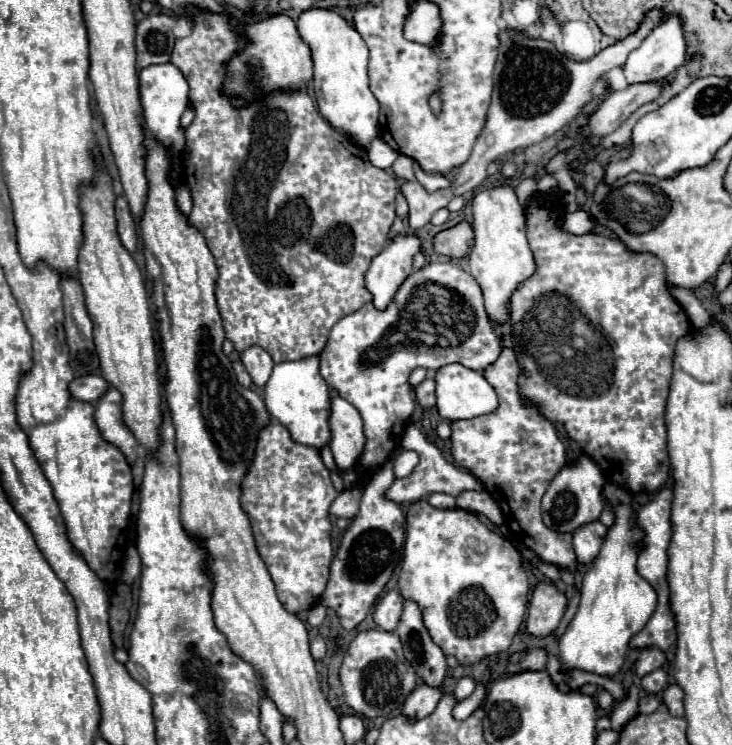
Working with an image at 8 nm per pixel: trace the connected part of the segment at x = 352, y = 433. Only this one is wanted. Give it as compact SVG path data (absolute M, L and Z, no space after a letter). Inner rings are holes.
M341 396L331 398L331 430L333 442L331 452L339 468L355 468L359 464L359 456L365 448L365 432L363 432L363 418L359 410L343 400Z

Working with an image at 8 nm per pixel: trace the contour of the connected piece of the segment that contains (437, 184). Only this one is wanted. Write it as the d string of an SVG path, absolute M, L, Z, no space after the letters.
M417 162L413 164L413 168L415 168L415 178L423 184L423 188L425 188L429 194L431 194L431 192L435 192L435 190L439 190L439 188L449 186L449 180L447 180L447 178L437 178L435 174L425 172Z

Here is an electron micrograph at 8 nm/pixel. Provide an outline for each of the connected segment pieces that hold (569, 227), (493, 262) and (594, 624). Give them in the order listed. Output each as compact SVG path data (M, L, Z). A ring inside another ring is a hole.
M575 210L573 214L565 214L561 226L565 226L565 231L571 234L582 235L590 232L595 227L595 222L589 212Z
M499 184L477 192L473 198L473 228L475 246L469 254L471 276L483 290L485 308L491 320L505 322L509 316L507 306L513 290L535 270L533 252L525 236L525 210L519 204L515 188L509 184Z
M611 482L605 484L603 494L613 508L615 522L607 530L597 560L583 576L581 602L569 628L559 640L559 652L565 670L581 668L601 676L613 676L623 664L631 636L637 634L653 614L657 594L637 572L637 558L643 550L643 530L639 528L633 510L633 494Z

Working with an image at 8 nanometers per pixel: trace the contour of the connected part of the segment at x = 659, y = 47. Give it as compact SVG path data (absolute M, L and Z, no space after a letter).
M671 14L661 22L661 26L657 26L657 30L653 30L653 34L649 34L649 38L645 38L645 42L637 50L629 54L623 70L629 84L657 82L657 80L663 80L665 76L671 76L679 66L683 66L685 58L687 58L687 40L683 32L683 22L679 14Z

